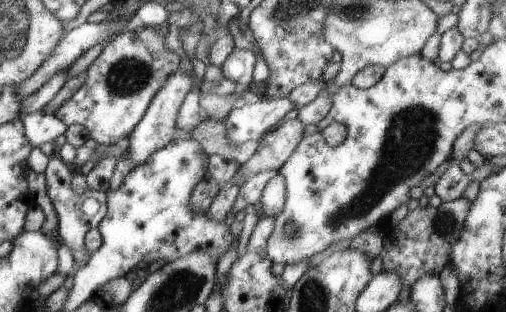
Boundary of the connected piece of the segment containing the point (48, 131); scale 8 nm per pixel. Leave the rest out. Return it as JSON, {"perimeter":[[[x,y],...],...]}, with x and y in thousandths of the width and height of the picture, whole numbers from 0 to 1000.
{"perimeter":[[[81,353],[47,369],[42,378],[42,394],[47,436],[65,471],[107,449],[111,436],[125,429],[132,407],[105,365],[91,365]]]}

